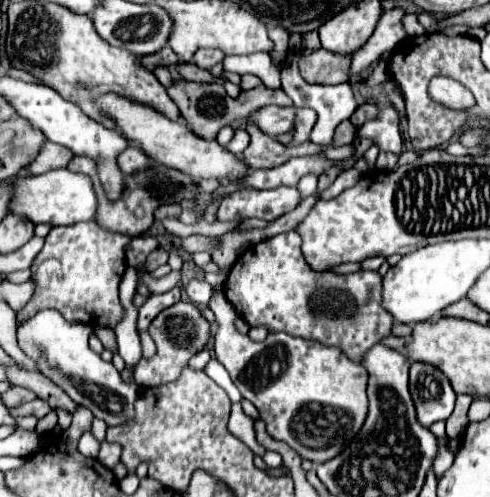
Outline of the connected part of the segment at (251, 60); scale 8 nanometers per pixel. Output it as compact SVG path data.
M252 53L252 55L230 55L224 57L224 71L230 73L252 73L262 79L264 85L278 89L280 87L280 69L272 63L268 53Z

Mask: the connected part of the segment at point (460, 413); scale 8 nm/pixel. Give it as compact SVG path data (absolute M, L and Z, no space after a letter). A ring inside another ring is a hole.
M458 395L456 397L454 413L446 421L446 433L448 433L448 437L460 437L462 435L462 429L466 429L470 403L472 403L472 397L470 395Z

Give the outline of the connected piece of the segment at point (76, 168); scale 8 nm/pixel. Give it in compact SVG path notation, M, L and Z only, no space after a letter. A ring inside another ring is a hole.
M72 157L72 161L68 163L68 169L74 173L86 173L92 181L92 185L100 189L100 181L98 181L98 173L96 173L96 163L90 161L88 157Z

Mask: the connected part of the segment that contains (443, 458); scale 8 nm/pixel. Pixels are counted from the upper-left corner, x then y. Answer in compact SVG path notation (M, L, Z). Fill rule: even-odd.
M442 441L442 443L440 443L438 457L436 457L436 461L434 461L434 473L436 473L436 475L444 475L444 471L452 465L452 459L454 459L454 457L452 457L446 441Z

